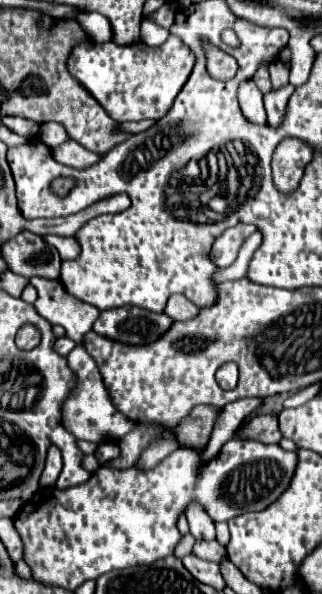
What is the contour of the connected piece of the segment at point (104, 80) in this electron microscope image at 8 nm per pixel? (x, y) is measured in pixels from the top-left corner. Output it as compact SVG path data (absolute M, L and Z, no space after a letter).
M170 35L160 47L148 47L144 43L120 47L112 41L82 41L72 47L66 63L68 73L104 107L104 111L116 123L124 123L164 117L176 93L180 93L190 77L196 57L184 41Z

